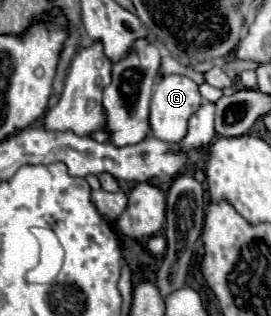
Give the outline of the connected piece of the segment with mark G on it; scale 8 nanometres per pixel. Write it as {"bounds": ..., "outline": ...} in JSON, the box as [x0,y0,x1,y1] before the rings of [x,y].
{"bounds":[150,75,202,143],"outline":[[[164,75],[154,89],[152,101],[150,101],[150,129],[152,135],[160,141],[176,143],[186,135],[188,119],[192,113],[196,113],[202,105],[202,95],[198,91],[198,85],[188,79],[186,75]]]}

